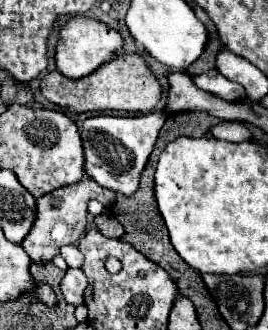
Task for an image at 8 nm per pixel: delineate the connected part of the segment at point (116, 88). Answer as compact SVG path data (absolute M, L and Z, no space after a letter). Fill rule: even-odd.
M125 53L121 57L113 57L111 61L103 63L99 69L81 79L65 79L59 71L53 71L41 79L41 93L57 107L65 111L73 109L75 113L85 111L149 113L159 103L163 89L139 53Z

